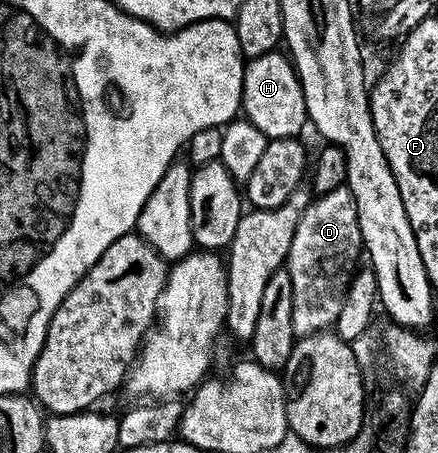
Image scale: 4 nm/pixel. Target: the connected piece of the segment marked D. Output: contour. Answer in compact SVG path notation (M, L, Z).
M346 185L337 187L333 192L318 195L308 204L293 232L293 244L289 244L289 256L285 263L289 280L293 280L293 328L296 339L334 327L337 316L341 316L341 304L345 300L349 284L360 265L359 254L361 258L363 253L361 224L357 224L357 204L353 204L353 196Z

